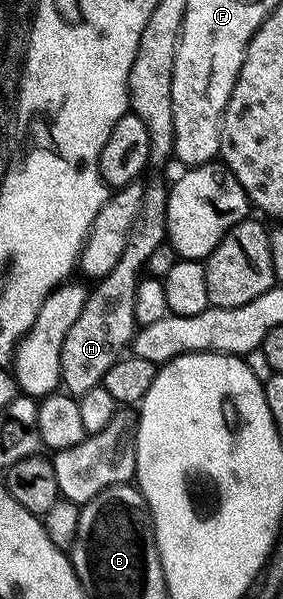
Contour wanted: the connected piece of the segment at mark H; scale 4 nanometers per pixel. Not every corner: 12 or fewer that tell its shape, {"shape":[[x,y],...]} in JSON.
{"shape":[[168,182],[146,186],[125,255],[88,292],[62,388],[100,388],[139,329],[137,287],[168,244]]}

